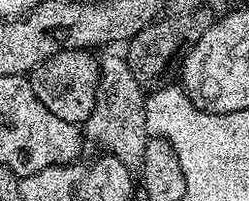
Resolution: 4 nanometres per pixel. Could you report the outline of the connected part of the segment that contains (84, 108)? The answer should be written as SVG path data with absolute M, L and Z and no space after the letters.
M63 47L59 53L40 63L28 77L32 91L36 91L36 99L40 99L52 115L79 127L95 116L100 104L100 61L94 56L93 52L84 49Z

